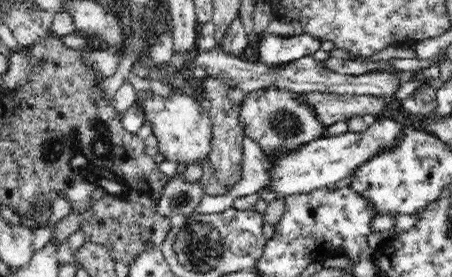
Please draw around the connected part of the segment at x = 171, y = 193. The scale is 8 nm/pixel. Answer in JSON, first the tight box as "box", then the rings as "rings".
{"box":[154,175,204,219],"rings":[[[176,175],[168,186],[162,188],[154,213],[169,219],[174,214],[189,218],[204,198],[204,186],[200,182],[186,182],[183,176]]]}

